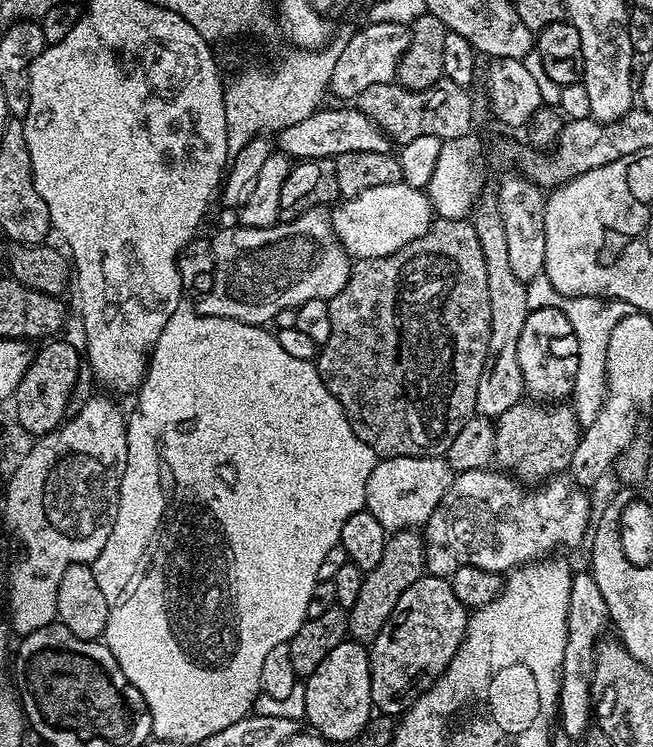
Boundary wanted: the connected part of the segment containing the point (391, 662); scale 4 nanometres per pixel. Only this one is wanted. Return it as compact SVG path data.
M425 574L414 582L398 598L398 606L394 606L394 614L382 626L382 630L372 641L368 648L368 661L370 662L370 694L372 695L372 706L377 713L399 717L407 712L420 695L430 690L433 682L448 668L448 663L454 658L458 646L464 641L464 635L468 629L468 618L470 612L462 602L458 602L458 594L454 594L451 579Z

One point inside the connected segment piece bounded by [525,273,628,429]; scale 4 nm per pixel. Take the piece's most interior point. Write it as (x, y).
(593, 318)

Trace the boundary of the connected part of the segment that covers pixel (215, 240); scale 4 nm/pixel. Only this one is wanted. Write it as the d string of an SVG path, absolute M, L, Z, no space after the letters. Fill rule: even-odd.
M311 208L293 220L280 220L265 228L224 228L211 237L216 263L214 286L195 301L194 307L203 316L230 318L243 324L267 325L275 321L278 310L297 309L310 298L329 301L338 295L352 273L353 261L334 234L327 211Z

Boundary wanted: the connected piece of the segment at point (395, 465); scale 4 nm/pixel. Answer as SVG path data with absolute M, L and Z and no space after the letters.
M389 456L377 459L374 470L370 470L370 482L366 482L366 511L374 514L378 522L382 522L385 533L416 530L428 523L430 514L442 502L446 490L452 485L454 473L447 459L439 456Z

